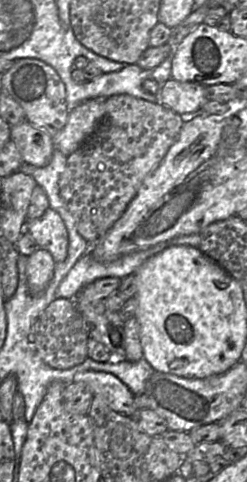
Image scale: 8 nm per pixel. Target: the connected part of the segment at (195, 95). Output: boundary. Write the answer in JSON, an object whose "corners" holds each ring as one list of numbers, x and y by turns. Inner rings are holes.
{"corners":[[172,78,161,85,163,105,178,113,197,114,209,101,205,87,194,82,179,82]]}

